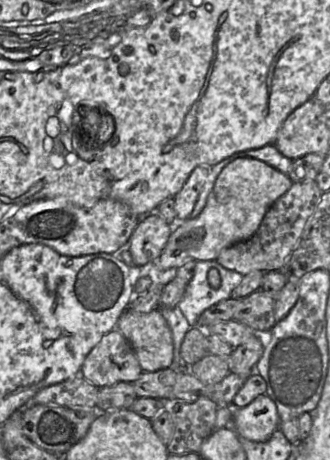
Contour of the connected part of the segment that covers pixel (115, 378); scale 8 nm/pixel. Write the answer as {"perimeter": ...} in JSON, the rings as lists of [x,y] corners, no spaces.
{"perimeter":[[[116,328],[91,349],[80,369],[80,375],[97,388],[134,382],[142,373],[132,346]]]}

